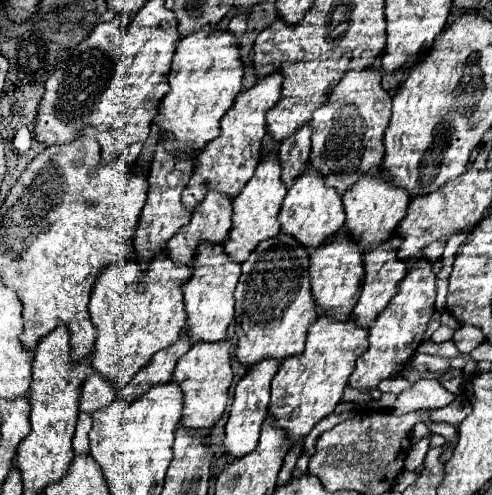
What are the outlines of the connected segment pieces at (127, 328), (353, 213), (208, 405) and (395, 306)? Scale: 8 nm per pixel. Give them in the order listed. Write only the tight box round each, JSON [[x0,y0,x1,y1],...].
[[90,256,192,390],[342,170,410,252],[170,342,232,436],[348,260,436,392]]

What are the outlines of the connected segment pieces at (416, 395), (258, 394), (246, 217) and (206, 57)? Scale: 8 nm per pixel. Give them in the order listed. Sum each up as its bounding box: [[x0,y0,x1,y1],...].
[[392,380,456,414],[224,358,278,460],[224,154,286,264],[154,26,244,154]]

